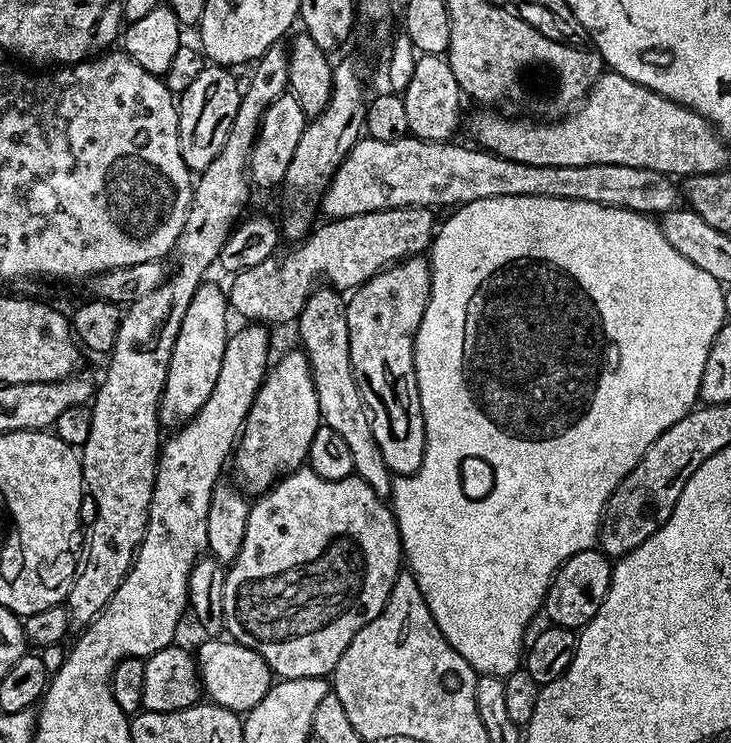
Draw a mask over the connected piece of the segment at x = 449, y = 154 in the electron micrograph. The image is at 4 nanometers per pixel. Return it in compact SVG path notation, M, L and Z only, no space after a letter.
M407 135L394 142L378 142L362 138L346 154L342 166L332 175L332 180L318 200L318 208L328 218L366 214L387 208L432 208L436 204L459 206L482 198L506 198L507 196L541 196L542 198L562 198L578 202L594 202L611 208L621 208L645 214L663 214L677 207L682 200L682 192L677 181L664 172L646 170L642 166L614 166L595 164L594 166L530 166L522 162L507 160L479 147L467 148L457 142L443 140L420 140Z

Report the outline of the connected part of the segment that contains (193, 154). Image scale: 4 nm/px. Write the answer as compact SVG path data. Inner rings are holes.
M206 66L197 80L179 97L182 162L186 162L189 172L193 174L204 172L206 166L218 158L230 134L234 114L238 114L242 88L239 83L236 85L235 78L228 72L231 71L224 66Z

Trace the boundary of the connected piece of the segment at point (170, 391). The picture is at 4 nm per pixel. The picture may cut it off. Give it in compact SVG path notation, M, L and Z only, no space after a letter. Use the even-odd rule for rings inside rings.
M211 282L200 284L194 298L190 298L190 307L186 310L186 318L182 318L174 350L170 354L166 386L160 399L160 422L165 429L175 430L182 427L186 421L194 418L194 414L198 414L198 410L202 410L202 406L206 406L206 398L210 398L210 390L214 390L214 382L218 382L218 370L222 370L222 354L226 354L226 342L230 335L228 316L230 317L230 305L225 289L220 289Z

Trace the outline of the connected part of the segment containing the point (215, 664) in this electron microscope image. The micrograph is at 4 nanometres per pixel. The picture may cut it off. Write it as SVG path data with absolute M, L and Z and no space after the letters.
M208 638L195 653L196 663L200 669L202 692L211 703L222 706L237 714L246 714L272 689L274 673L272 667L254 650L236 643L231 638Z

